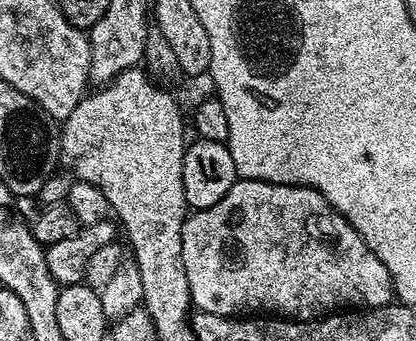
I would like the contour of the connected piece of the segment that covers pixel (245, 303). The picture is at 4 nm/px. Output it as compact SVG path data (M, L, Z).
M237 180L231 187L231 191L227 191L227 195L223 195L223 199L219 199L219 203L215 203L215 207L199 209L186 216L183 227L183 267L187 271L187 287L192 308L220 317L280 315L285 319L311 321L334 311L348 310L350 307L377 309L380 305L390 304L395 297L391 277L387 267L383 267L379 255L375 255L375 251L371 251L371 247L367 247L367 243L361 238L359 231L355 231L355 227L351 227L351 223L347 223L347 219L343 215L339 215L339 211L335 211L335 207L331 207L331 203L327 203L327 199L323 199L323 195L319 195L319 191L308 189L305 185L275 185L272 181Z

